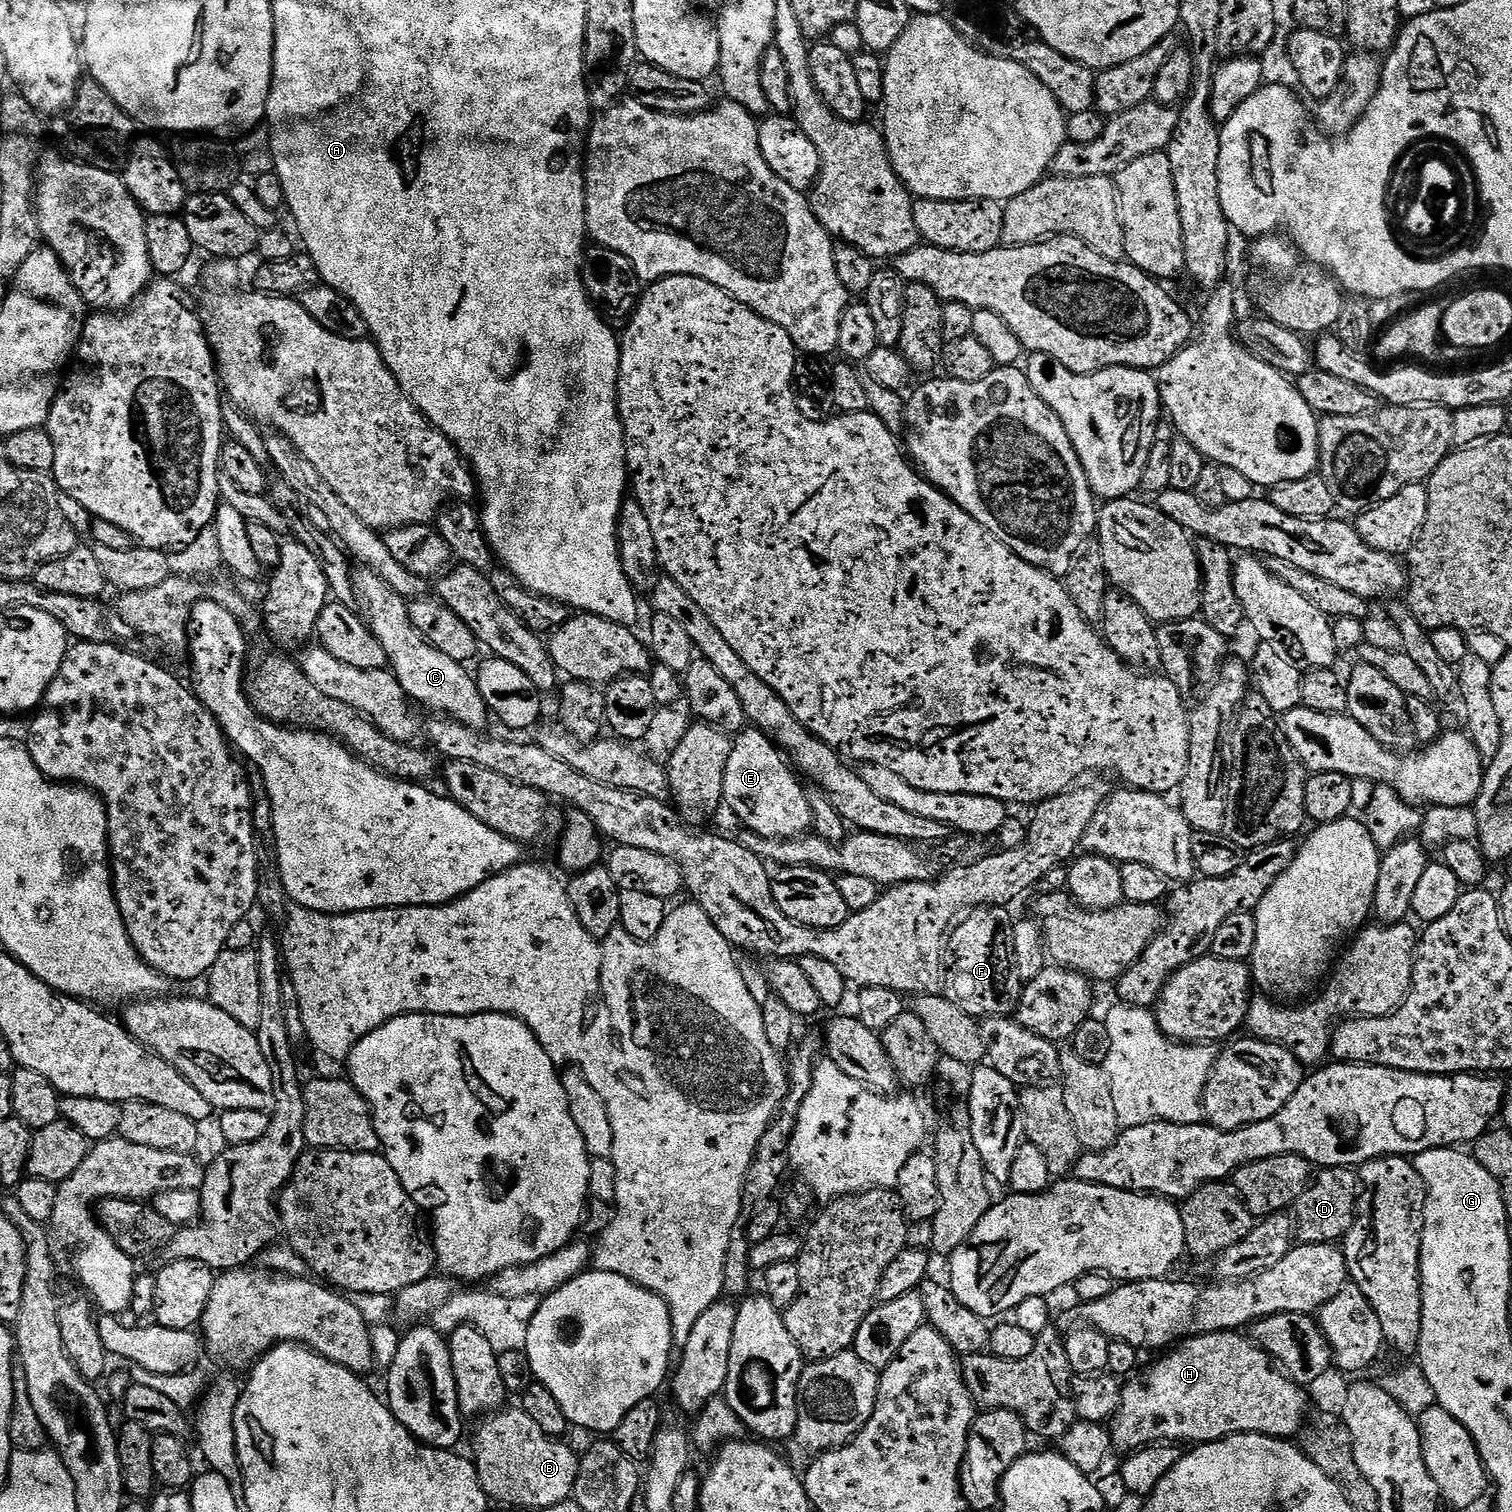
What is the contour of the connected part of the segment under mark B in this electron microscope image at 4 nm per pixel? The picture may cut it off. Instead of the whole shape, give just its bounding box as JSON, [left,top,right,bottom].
[474,1406,580,1510]

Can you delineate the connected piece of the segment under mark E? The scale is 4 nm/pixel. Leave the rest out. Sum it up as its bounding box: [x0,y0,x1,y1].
[724,727,813,840]

